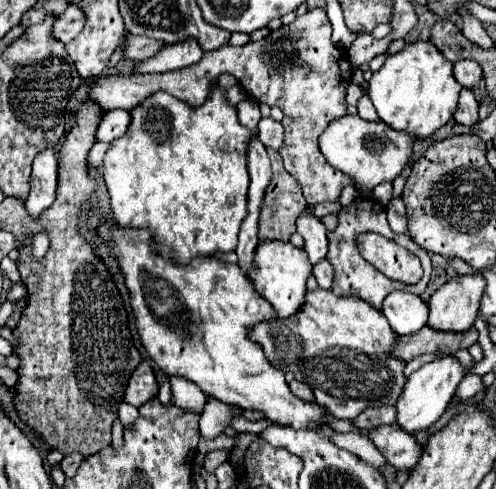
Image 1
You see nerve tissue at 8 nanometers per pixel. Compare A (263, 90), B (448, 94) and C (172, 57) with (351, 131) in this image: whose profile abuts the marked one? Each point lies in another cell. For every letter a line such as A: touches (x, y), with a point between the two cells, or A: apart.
A: touches (326, 158)
B: touches (401, 129)
C: apart

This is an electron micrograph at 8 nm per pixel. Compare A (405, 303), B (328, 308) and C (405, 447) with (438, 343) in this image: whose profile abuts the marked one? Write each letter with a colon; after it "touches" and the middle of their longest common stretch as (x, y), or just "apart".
A: touches (414, 332)
B: touches (394, 354)
C: apart

